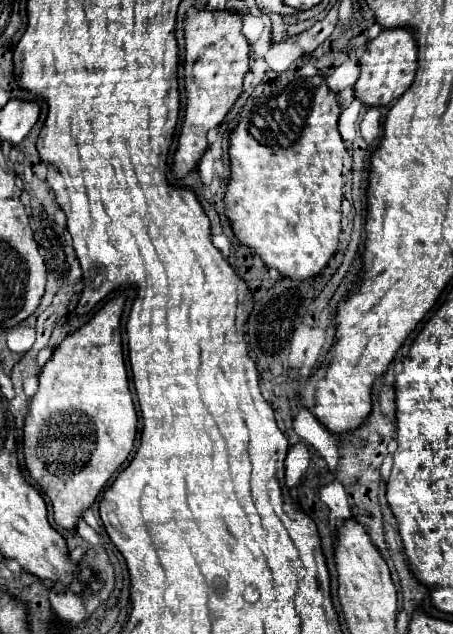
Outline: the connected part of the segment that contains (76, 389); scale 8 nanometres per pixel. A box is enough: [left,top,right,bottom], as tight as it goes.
[23,296,137,532]

